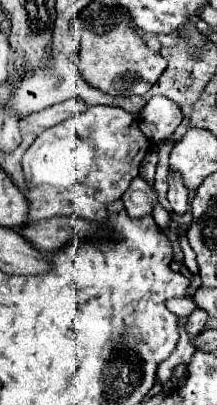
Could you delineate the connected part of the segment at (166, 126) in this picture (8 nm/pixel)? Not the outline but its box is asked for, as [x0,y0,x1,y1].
[140,96,184,144]

